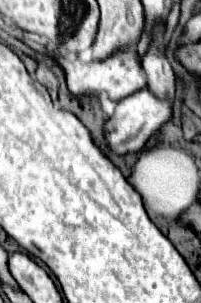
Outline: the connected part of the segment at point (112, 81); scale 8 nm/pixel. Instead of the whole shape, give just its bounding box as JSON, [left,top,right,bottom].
[58,48,146,102]

